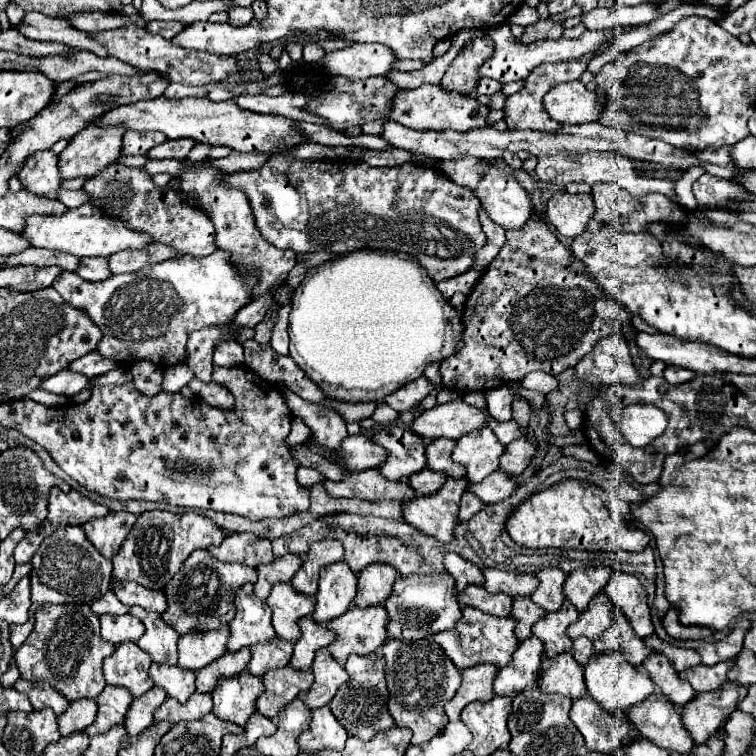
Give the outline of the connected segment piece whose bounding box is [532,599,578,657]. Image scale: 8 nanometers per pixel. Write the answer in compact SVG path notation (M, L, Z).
M564 599L556 613L544 613L542 621L534 625L532 633L544 643L546 657L556 657L560 653L572 651L572 639L566 635L566 631L574 621L578 621L578 611L568 599Z

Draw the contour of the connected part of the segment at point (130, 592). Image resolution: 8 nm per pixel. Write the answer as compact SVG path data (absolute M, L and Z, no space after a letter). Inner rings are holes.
M114 579L110 585L110 591L126 605L138 605L144 609L154 609L156 613L166 611L166 599L162 591L150 591L134 581L118 581Z

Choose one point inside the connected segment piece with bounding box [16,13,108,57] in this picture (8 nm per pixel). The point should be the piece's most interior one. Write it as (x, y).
(36, 26)

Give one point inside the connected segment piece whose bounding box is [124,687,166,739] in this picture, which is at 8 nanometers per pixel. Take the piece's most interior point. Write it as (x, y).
(140, 715)

